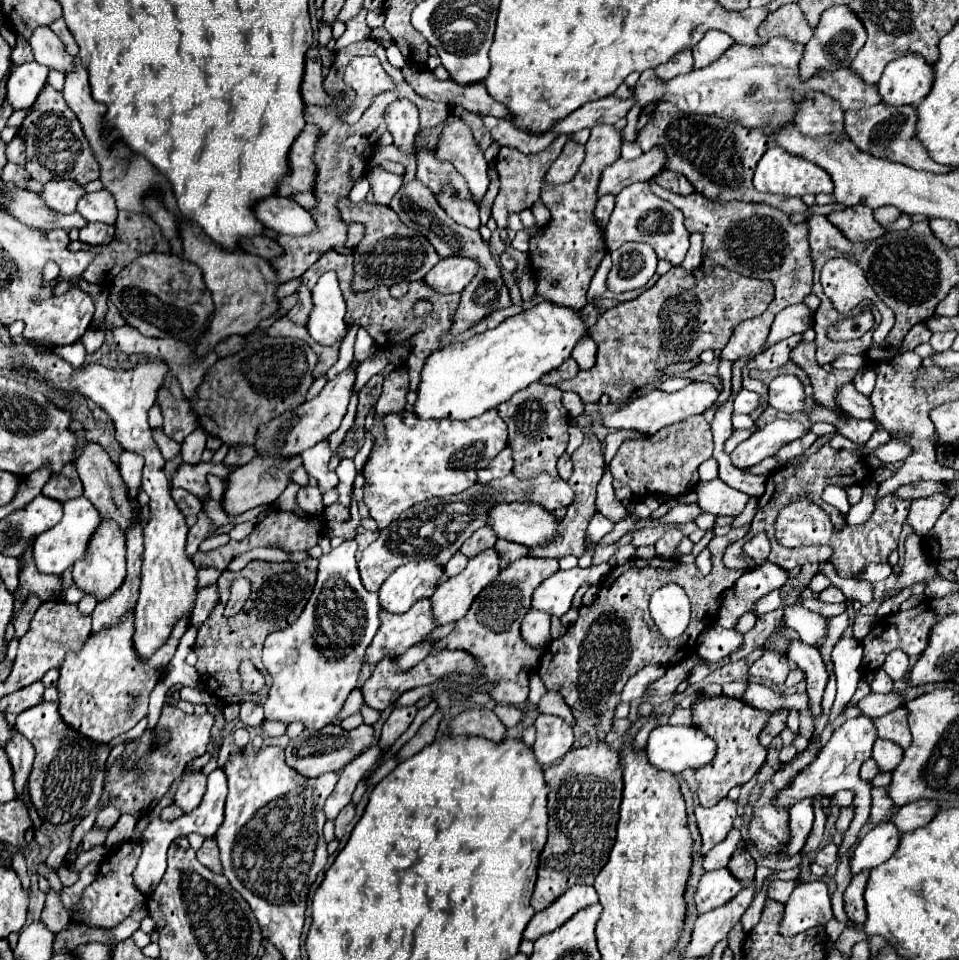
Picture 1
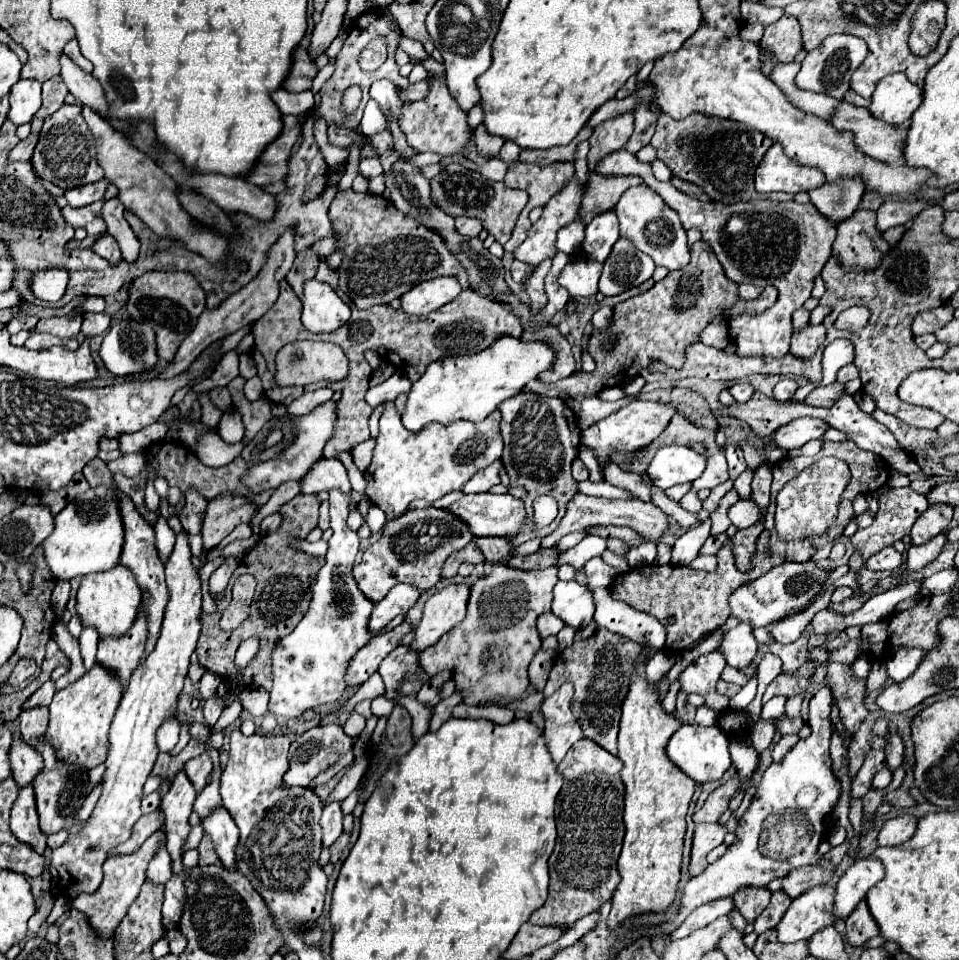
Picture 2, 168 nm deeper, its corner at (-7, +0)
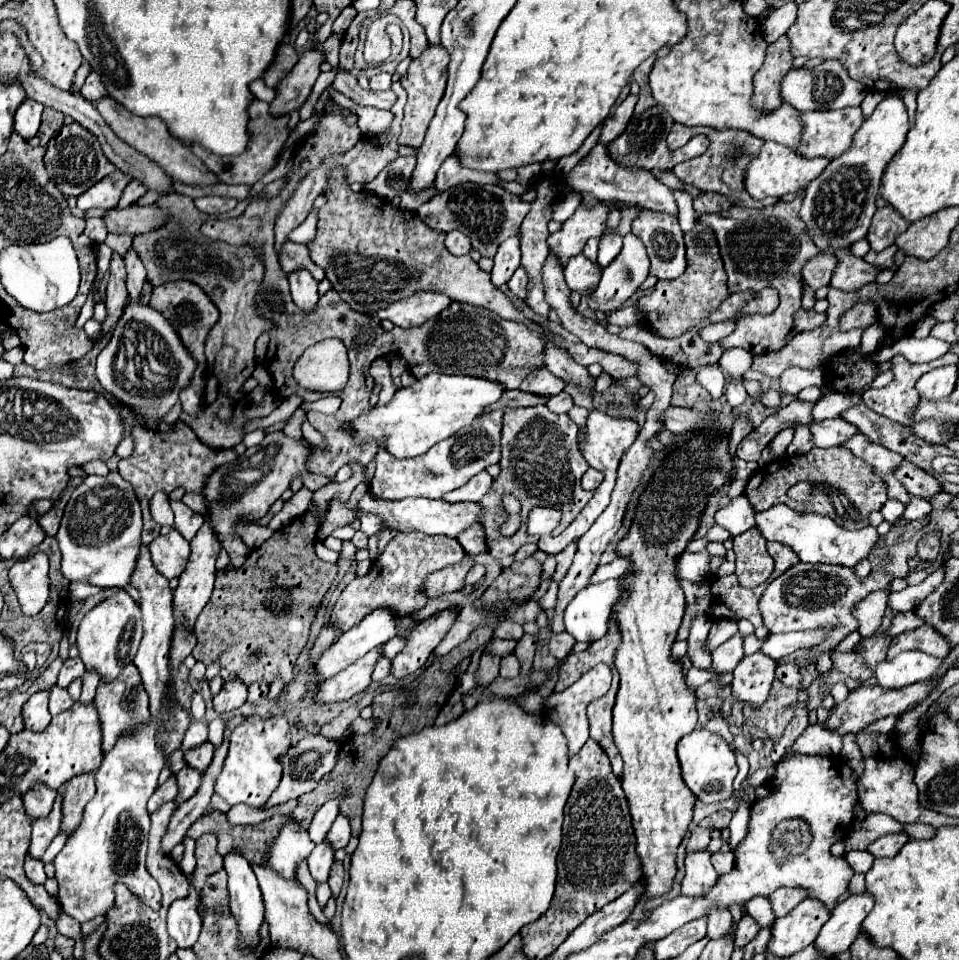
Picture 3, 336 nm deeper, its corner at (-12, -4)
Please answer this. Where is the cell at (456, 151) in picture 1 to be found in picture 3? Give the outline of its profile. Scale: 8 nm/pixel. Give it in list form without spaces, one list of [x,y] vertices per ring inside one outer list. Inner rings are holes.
[[[428,44],[428,48],[410,62],[408,72],[400,78],[400,84],[404,86],[406,94],[408,94],[408,102],[404,106],[404,120],[402,120],[402,132],[398,136],[398,142],[404,146],[412,146],[412,148],[420,148],[422,140],[424,140],[424,132],[428,130],[428,124],[436,112],[436,106],[444,94],[446,88],[446,78],[448,78],[448,62],[450,56],[446,52],[446,48],[442,44],[432,46]]]

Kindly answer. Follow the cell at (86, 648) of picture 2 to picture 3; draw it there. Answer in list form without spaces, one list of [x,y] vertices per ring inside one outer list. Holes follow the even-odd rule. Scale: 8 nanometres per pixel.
[[[84,672],[82,680],[84,680],[84,686],[82,686],[80,702],[82,702],[82,704],[88,704],[90,700],[94,700],[94,694],[96,694],[96,688],[98,688],[98,682],[100,682],[100,680],[94,676],[94,672]]]

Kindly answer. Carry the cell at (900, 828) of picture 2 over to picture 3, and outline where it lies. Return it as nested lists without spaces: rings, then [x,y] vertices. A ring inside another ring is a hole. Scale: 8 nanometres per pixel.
[[[886,834],[874,840],[866,850],[876,858],[892,858],[908,842],[906,834]]]

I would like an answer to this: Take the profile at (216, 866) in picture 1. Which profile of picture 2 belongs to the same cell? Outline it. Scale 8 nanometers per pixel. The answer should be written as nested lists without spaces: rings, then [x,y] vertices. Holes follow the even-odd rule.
[[[207,836],[201,840],[199,844],[199,866],[209,866],[209,864],[217,864],[221,866],[219,856],[215,854],[215,848],[211,844],[211,840],[207,840]]]

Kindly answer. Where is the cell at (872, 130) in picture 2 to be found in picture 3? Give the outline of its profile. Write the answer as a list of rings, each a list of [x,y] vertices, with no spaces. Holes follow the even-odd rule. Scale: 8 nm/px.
[[[842,108],[842,110],[814,110],[800,116],[802,124],[802,142],[796,154],[804,158],[824,156],[832,160],[840,156],[852,144],[856,128],[864,122],[860,108]]]

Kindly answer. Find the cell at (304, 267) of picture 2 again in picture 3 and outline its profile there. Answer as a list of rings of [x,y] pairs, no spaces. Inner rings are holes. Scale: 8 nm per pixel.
[[[284,242],[284,246],[278,252],[278,262],[284,272],[294,272],[296,268],[304,268],[308,272],[322,272],[322,268],[316,268],[308,256],[308,248],[304,244]]]

